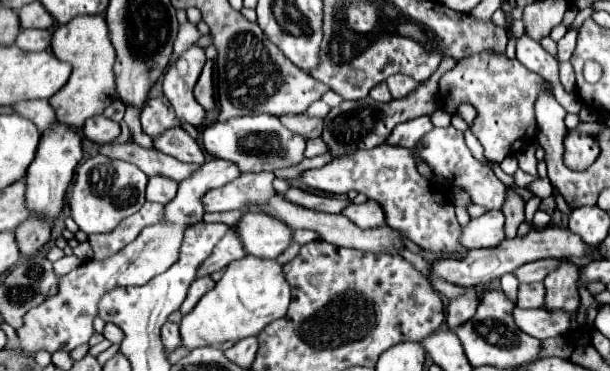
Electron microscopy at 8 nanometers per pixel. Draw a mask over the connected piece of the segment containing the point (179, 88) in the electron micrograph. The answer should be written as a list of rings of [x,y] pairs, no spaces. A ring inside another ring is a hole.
[[[191,45],[187,51],[177,55],[167,69],[163,93],[173,105],[179,123],[201,127],[205,119],[205,109],[193,97],[193,87],[201,75],[205,59],[205,49],[199,45]]]

